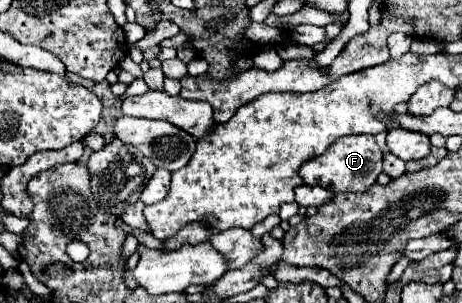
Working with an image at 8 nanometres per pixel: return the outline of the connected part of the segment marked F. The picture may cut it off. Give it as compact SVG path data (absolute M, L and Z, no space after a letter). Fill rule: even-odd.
M346 135L336 139L322 155L306 161L298 175L306 185L320 185L332 193L366 191L382 173L382 151L372 135Z

